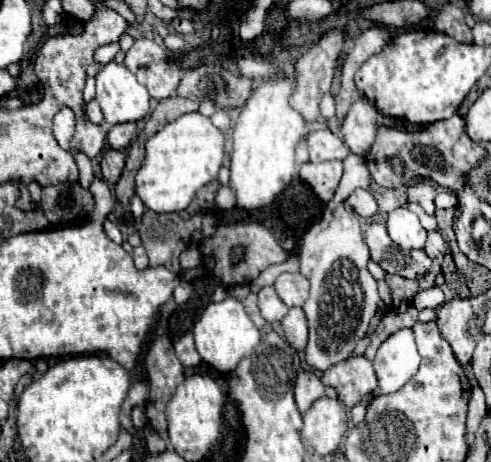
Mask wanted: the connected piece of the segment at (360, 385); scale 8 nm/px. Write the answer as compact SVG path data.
M349 357L319 375L325 385L333 385L339 391L339 399L351 409L357 403L365 403L375 397L377 375L373 363L365 357Z

